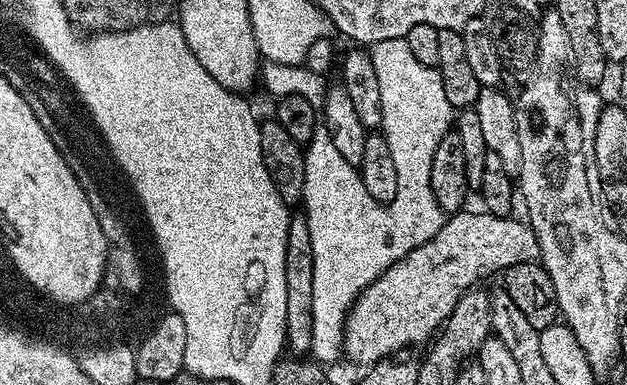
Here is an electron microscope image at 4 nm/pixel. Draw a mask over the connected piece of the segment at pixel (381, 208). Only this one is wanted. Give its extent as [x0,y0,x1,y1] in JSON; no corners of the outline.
[302,37,455,363]

